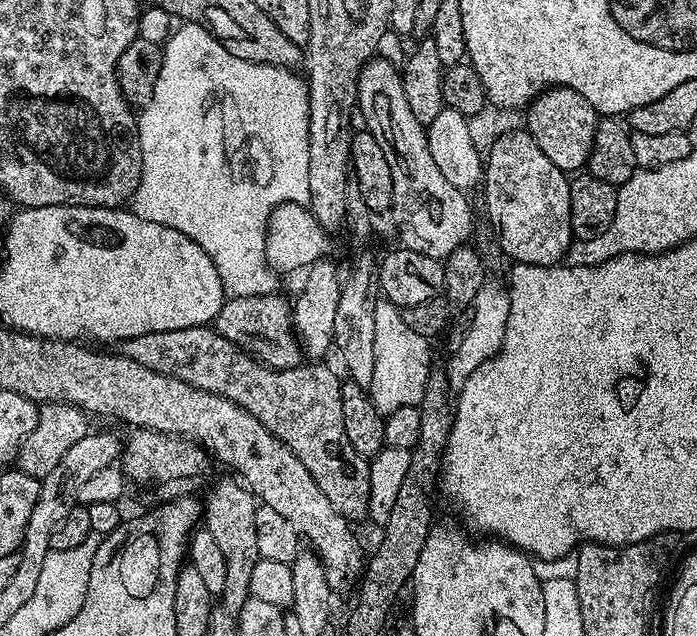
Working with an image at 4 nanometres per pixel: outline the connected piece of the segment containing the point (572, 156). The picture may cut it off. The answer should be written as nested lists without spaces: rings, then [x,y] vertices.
[[[549,87],[528,105],[526,109],[528,124],[526,130],[538,142],[538,150],[554,162],[565,174],[576,174],[587,165],[590,150],[594,146],[594,134],[598,114],[582,94],[569,88]]]

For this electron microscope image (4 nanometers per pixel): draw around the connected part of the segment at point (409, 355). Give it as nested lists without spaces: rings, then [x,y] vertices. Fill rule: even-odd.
[[[379,299],[376,302],[376,349],[374,350],[374,376],[368,385],[368,393],[381,415],[388,415],[394,410],[417,407],[424,394],[427,378],[432,367],[430,360],[429,339],[415,334],[410,326],[406,325],[403,313],[396,305],[388,300]],[[384,368],[392,368],[392,376],[384,372]],[[384,372],[384,376],[380,376]],[[380,380],[388,380],[388,388],[380,384]]]

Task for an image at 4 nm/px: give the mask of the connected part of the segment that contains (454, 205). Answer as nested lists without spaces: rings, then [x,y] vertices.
[[[373,58],[364,65],[364,69],[360,71],[360,77],[356,83],[356,103],[358,105],[358,116],[364,119],[363,127],[376,139],[378,146],[382,146],[382,154],[386,154],[386,162],[390,162],[390,178],[394,178],[394,194],[392,195],[392,207],[390,216],[396,219],[396,232],[400,235],[399,243],[403,247],[414,250],[418,254],[426,254],[430,258],[443,261],[456,248],[467,245],[472,236],[472,208],[468,205],[468,200],[463,191],[454,186],[450,186],[450,182],[446,182],[446,178],[442,178],[442,170],[438,170],[438,165],[434,162],[434,158],[430,158],[430,150],[428,149],[428,134],[425,125],[418,122],[418,118],[414,118],[414,113],[410,111],[410,106],[406,103],[406,90],[404,89],[404,77],[388,60],[380,60],[381,58]]]

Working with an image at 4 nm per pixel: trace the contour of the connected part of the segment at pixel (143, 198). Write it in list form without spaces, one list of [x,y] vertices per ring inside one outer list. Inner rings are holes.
[[[181,23],[162,45],[164,61],[158,74],[158,86],[154,86],[154,98],[144,105],[138,116],[140,125],[140,149],[142,150],[142,174],[136,192],[130,201],[130,211],[146,222],[158,222],[167,228],[186,234],[216,263],[224,283],[225,293],[235,296],[271,296],[277,291],[276,276],[268,265],[266,250],[266,221],[281,204],[307,206],[310,202],[310,150],[308,149],[308,85],[296,77],[295,71],[269,64],[255,64],[238,58],[221,41],[202,26]]]

